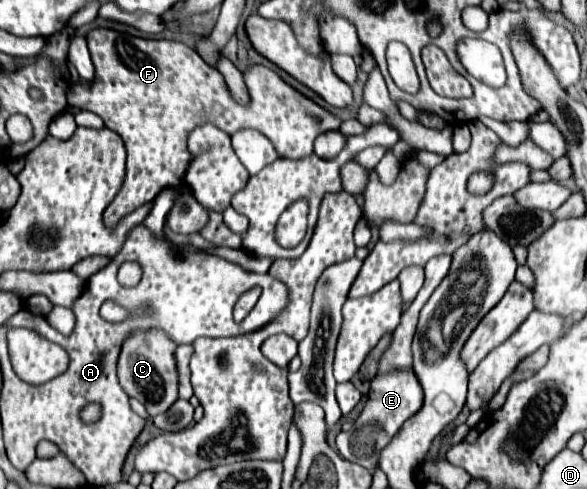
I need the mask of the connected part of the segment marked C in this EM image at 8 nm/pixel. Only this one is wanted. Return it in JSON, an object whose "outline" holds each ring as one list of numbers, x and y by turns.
{"outline":[[138,331,122,345,118,361,118,379,122,389,144,403,148,417,164,413,178,399,178,371,174,367,174,349,176,345,162,335,162,331]]}

